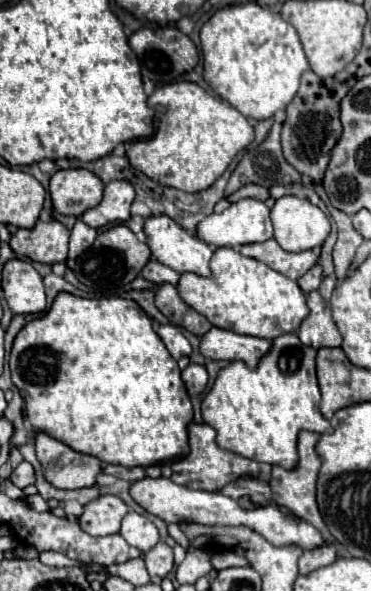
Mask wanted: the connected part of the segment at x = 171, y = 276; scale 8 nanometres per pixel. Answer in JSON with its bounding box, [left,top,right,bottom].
[141,259,179,285]

